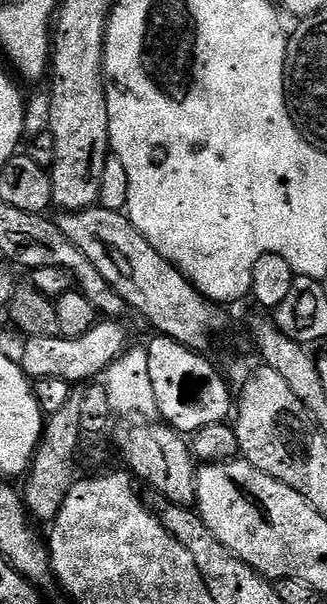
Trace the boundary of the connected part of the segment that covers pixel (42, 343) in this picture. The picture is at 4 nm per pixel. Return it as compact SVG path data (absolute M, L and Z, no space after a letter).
M102 318L83 337L63 339L60 335L31 335L24 341L19 354L21 368L30 380L59 377L70 385L83 385L98 378L130 346L124 322Z

